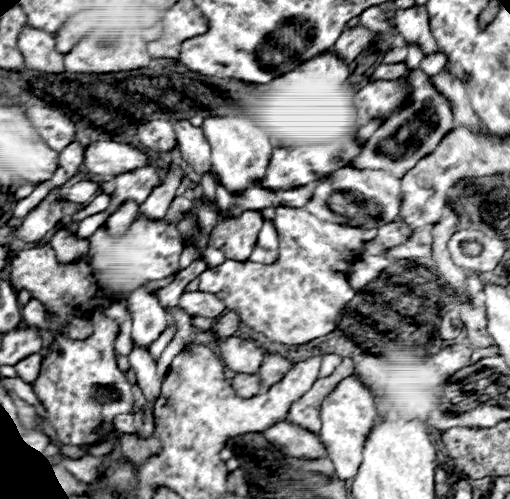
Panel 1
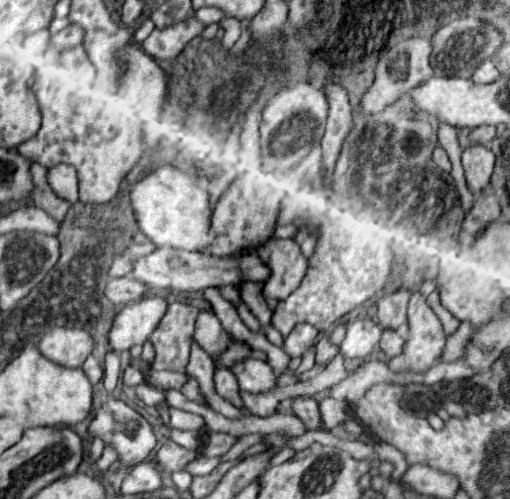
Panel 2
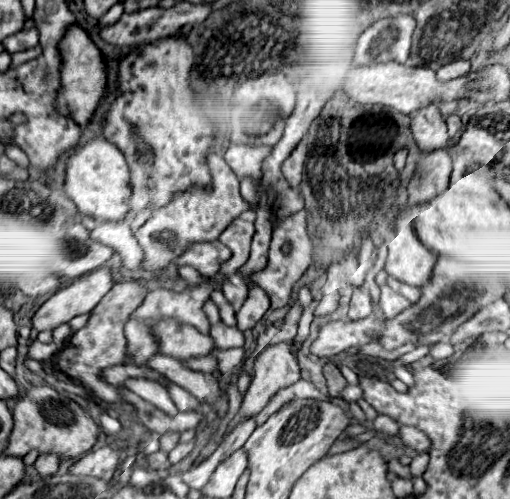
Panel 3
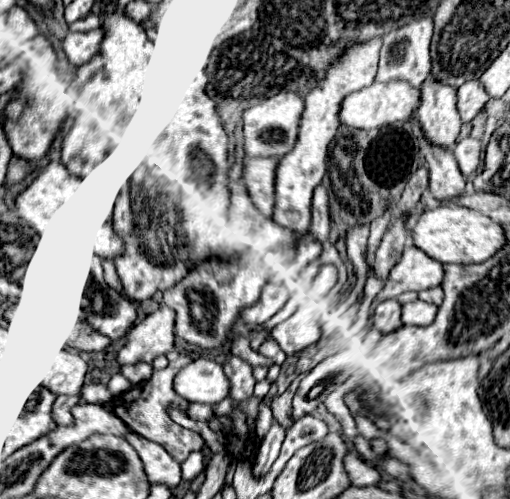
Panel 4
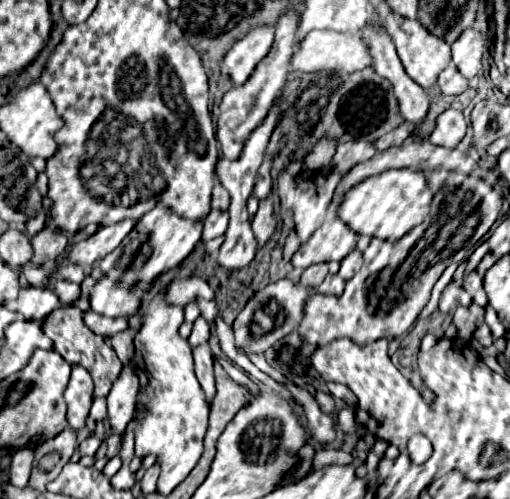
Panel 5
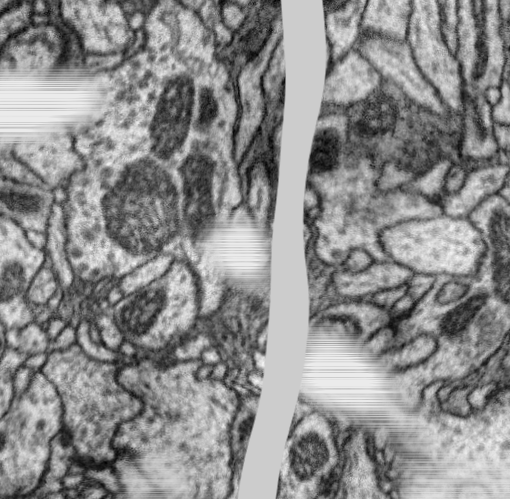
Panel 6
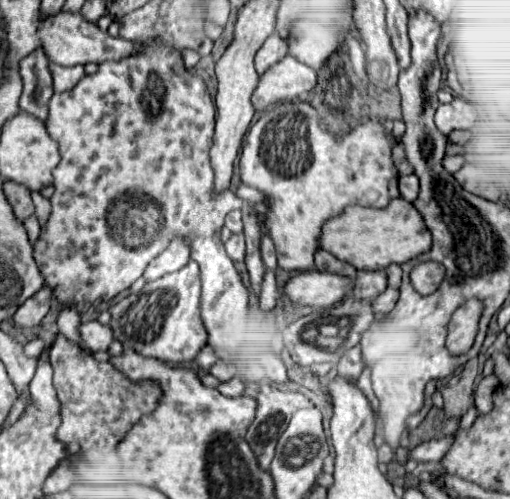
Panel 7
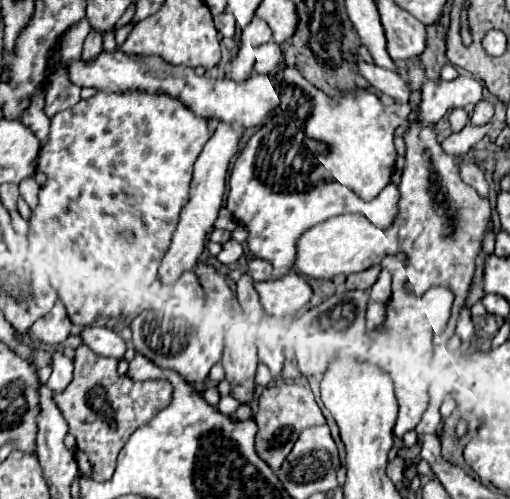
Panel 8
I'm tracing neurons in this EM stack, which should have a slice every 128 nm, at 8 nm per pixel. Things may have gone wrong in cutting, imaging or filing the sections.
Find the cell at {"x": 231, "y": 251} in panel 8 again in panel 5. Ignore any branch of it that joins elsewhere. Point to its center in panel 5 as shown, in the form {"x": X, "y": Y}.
{"x": 217, "y": 223}

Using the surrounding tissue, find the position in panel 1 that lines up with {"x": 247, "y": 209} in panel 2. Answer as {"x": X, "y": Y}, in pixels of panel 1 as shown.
{"x": 272, "y": 180}

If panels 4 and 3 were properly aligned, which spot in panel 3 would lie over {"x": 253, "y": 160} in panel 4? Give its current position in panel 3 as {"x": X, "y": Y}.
{"x": 245, "y": 140}

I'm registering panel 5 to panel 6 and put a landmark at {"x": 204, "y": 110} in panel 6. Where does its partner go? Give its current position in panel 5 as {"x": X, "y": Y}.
{"x": 162, "y": 73}

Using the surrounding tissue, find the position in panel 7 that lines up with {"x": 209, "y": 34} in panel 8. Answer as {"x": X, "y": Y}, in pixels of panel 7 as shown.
{"x": 201, "y": 29}

